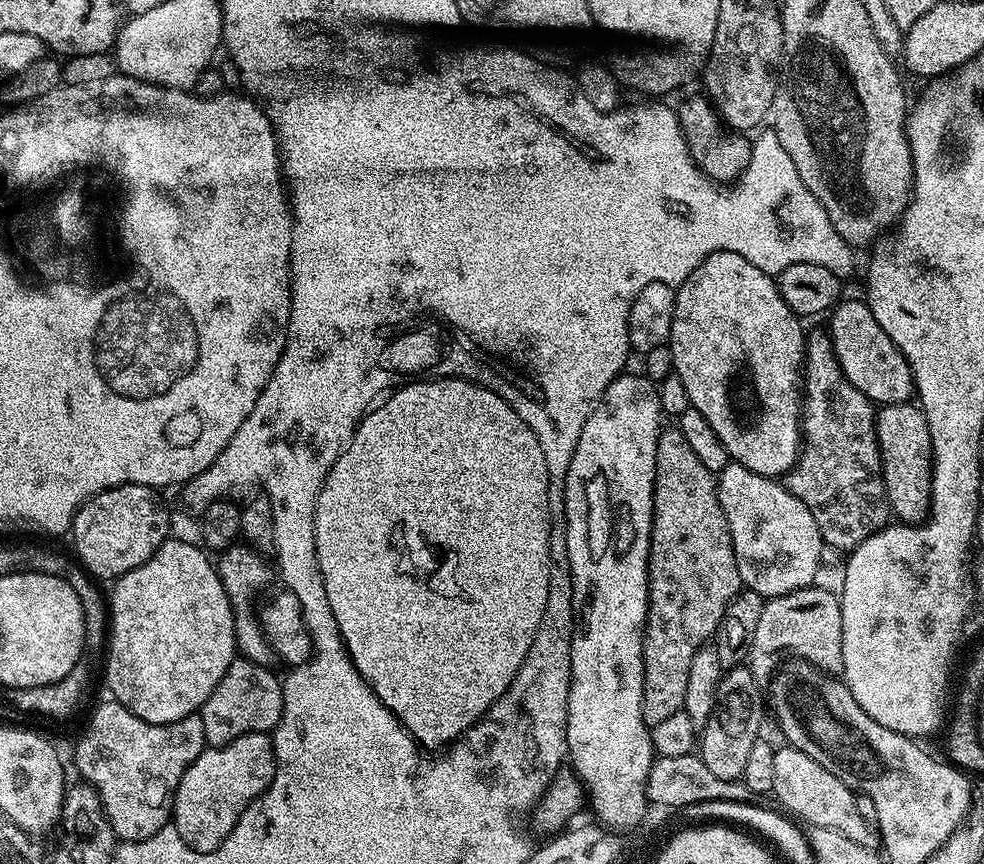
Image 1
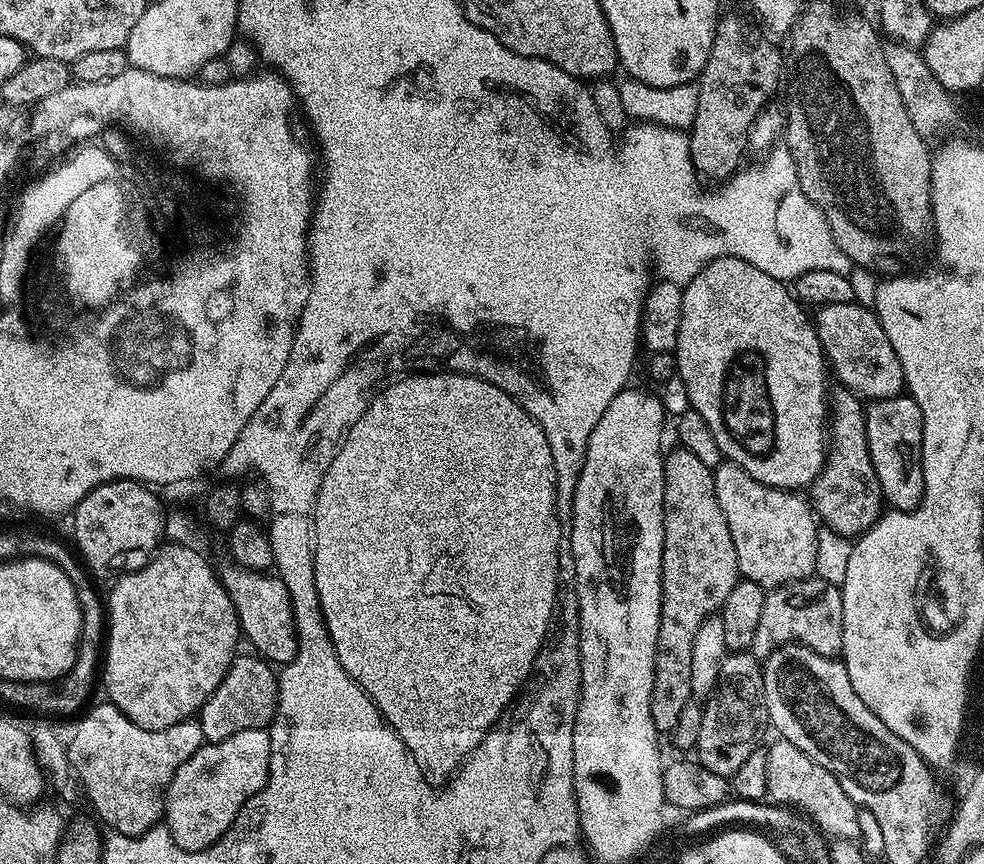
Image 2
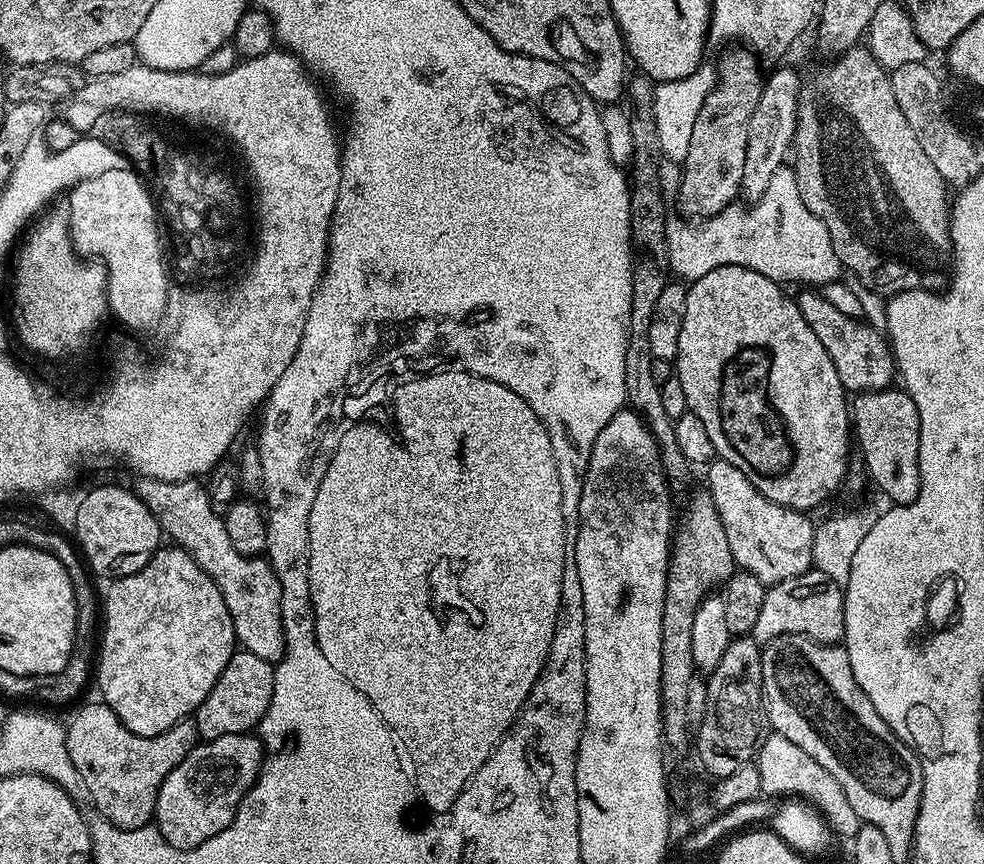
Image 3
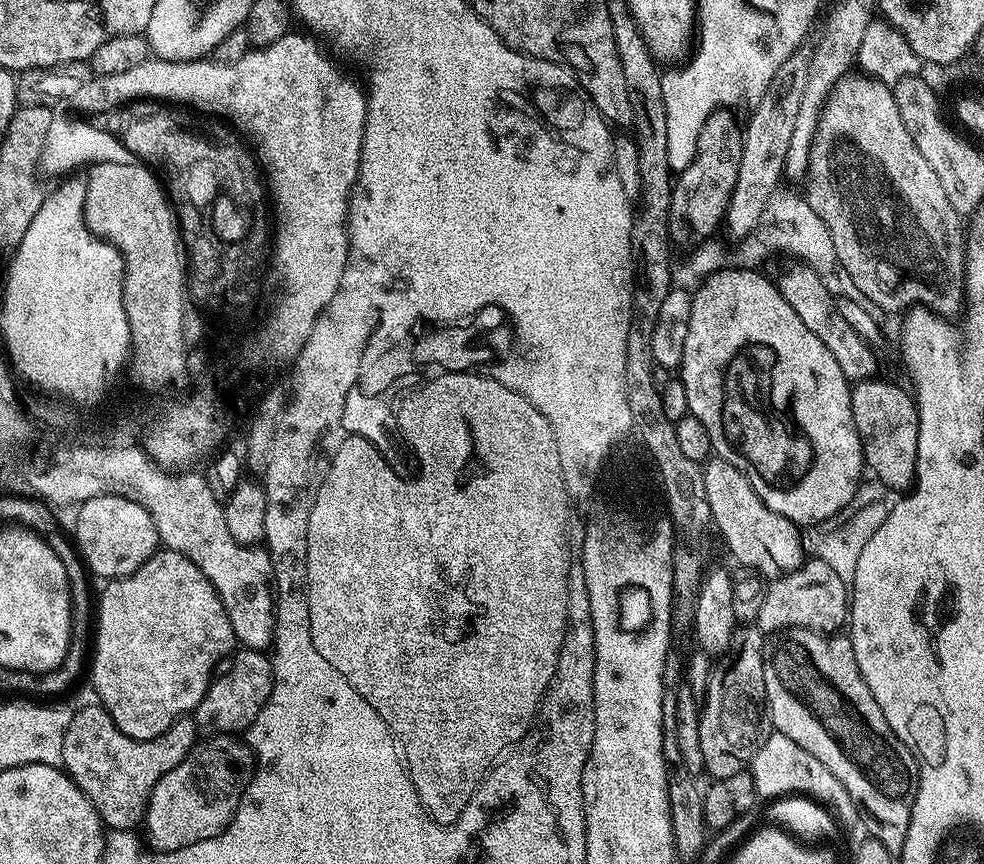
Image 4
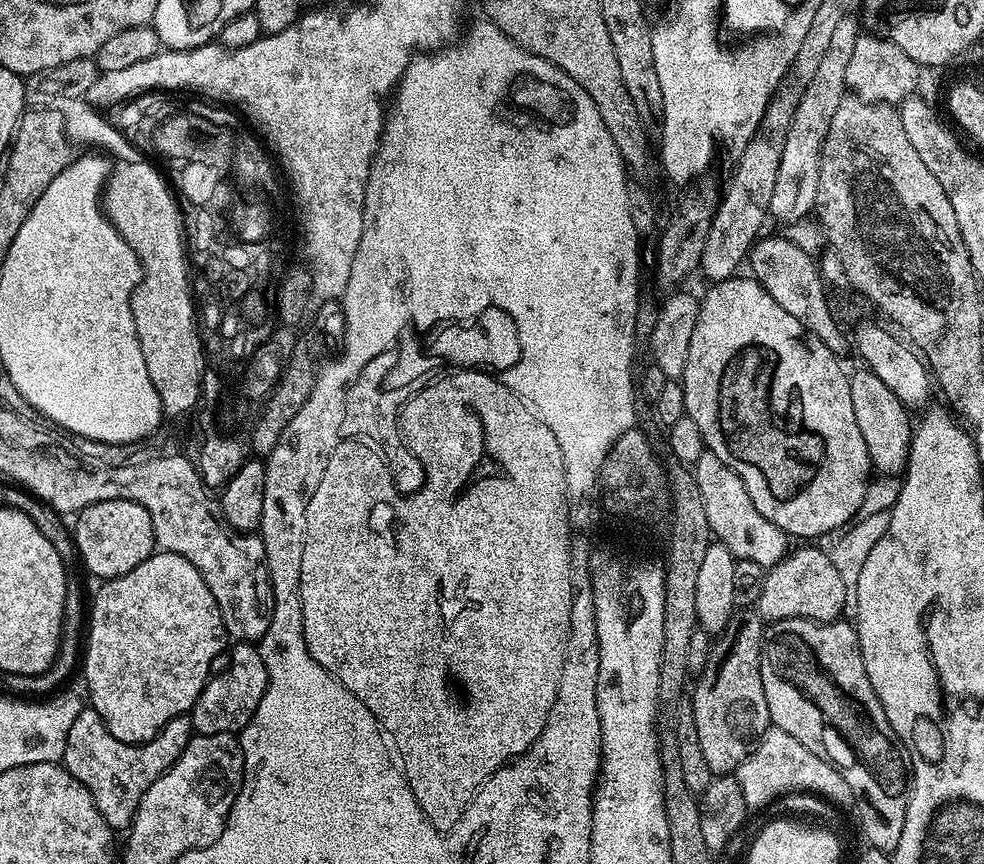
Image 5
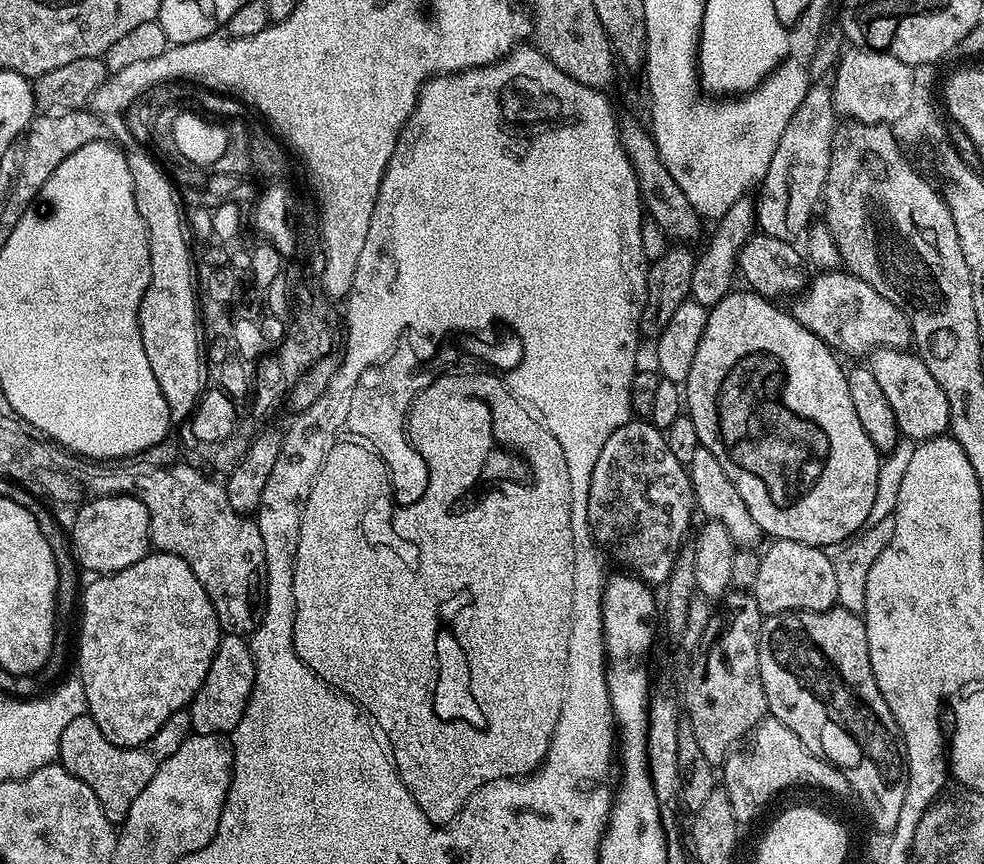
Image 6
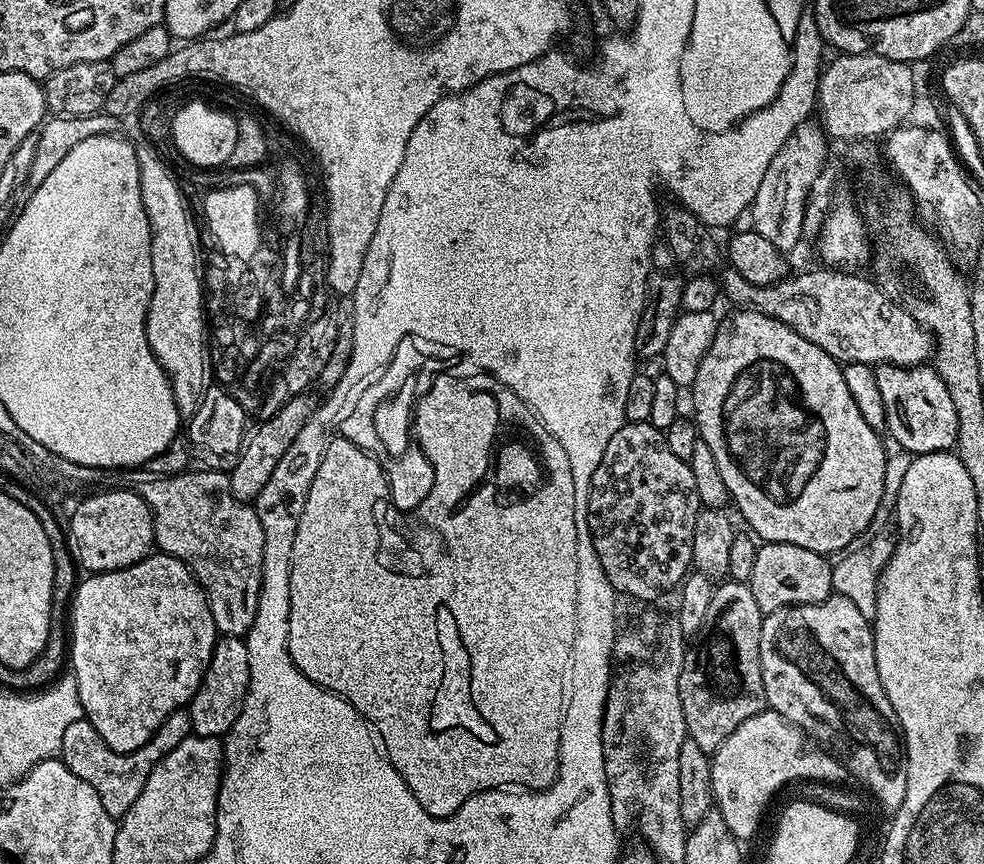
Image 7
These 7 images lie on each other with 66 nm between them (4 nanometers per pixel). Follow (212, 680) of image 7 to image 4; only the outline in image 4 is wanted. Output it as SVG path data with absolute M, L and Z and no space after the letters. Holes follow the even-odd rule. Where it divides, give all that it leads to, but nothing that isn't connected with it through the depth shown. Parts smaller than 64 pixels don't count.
M240 650L231 657L231 660L232 665L213 679L202 698L202 702L198 702L194 719L196 727L201 733L247 733L254 718L258 718L262 706L270 698L272 693L272 662L264 652Z

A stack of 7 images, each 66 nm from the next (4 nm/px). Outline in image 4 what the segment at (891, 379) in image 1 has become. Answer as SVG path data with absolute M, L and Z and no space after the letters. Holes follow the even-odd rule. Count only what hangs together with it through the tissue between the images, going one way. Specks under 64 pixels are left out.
M794 262L790 264L776 280L779 291L794 309L794 314L802 319L807 327L821 339L826 350L830 350L834 360L841 367L843 376L850 382L857 380L873 379L879 372L878 360L873 351L875 349L869 344L869 341L861 338L850 326L836 308L835 297L824 288L821 280L821 273L813 270L812 267L806 267L803 262Z

